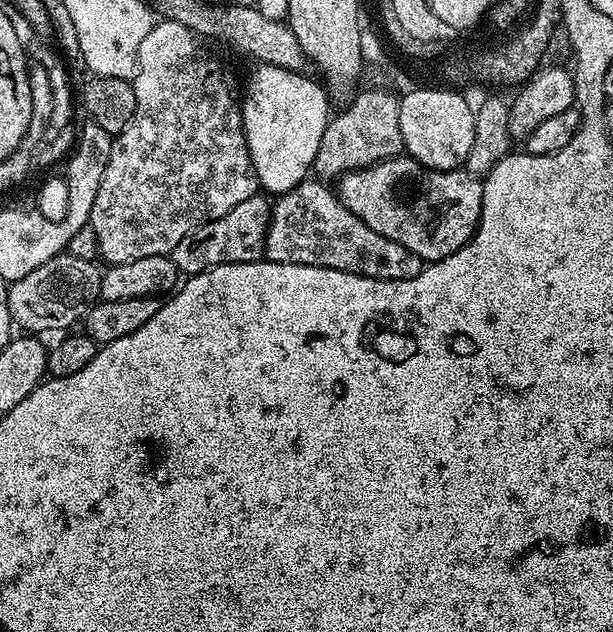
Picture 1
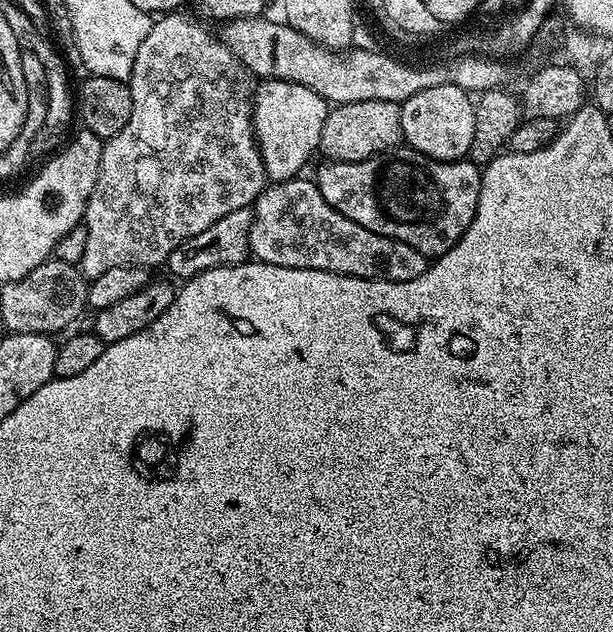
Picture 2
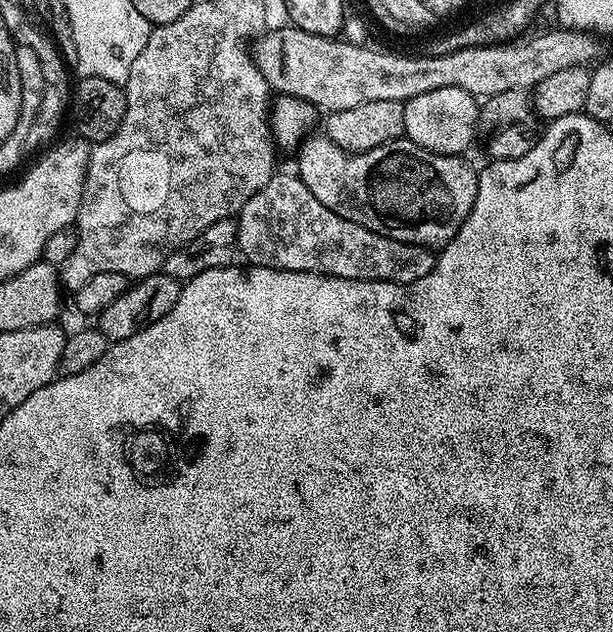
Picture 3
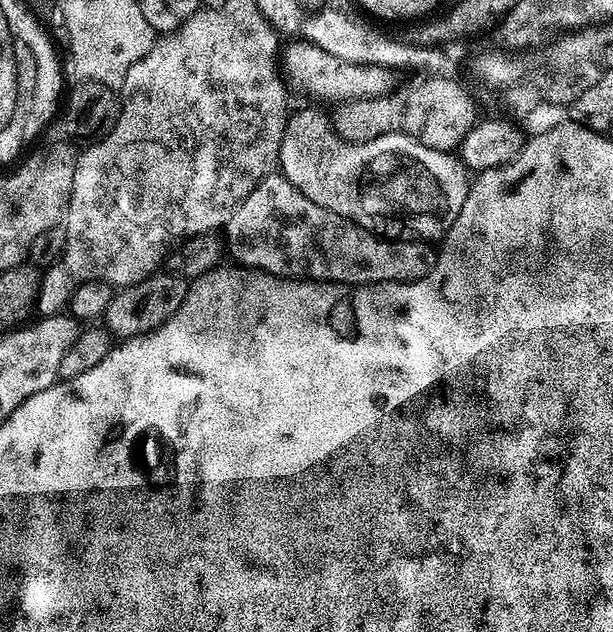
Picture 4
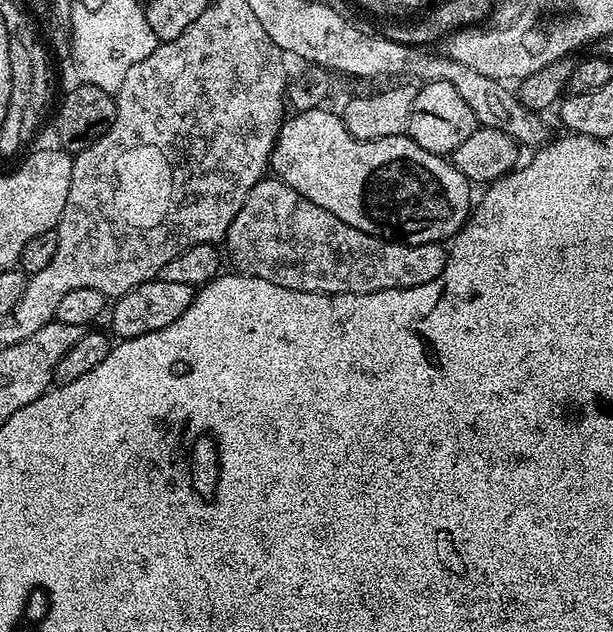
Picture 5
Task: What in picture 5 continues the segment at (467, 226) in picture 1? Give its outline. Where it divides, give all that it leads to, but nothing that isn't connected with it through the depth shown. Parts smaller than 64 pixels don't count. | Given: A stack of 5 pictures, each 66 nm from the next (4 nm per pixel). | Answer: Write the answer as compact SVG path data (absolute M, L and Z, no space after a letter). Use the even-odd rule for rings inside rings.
M321 106L307 109L304 112L296 112L289 115L284 123L281 124L280 133L272 151L272 163L270 165L275 179L281 180L283 184L288 184L294 190L298 190L298 194L302 194L302 198L310 198L310 202L314 202L314 206L322 206L322 210L330 210L330 214L334 214L334 218L342 218L342 222L346 222L366 234L374 234L375 236L382 236L390 240L399 240L409 244L444 242L456 235L462 223L461 217L469 211L470 201L473 199L473 185L456 169L456 165L452 163L451 159L445 158L439 152L422 150L422 146L415 144L412 137L407 134L382 138L381 140L356 140L346 130L343 119L337 113L335 116L334 113L327 112L326 109L327 107Z

